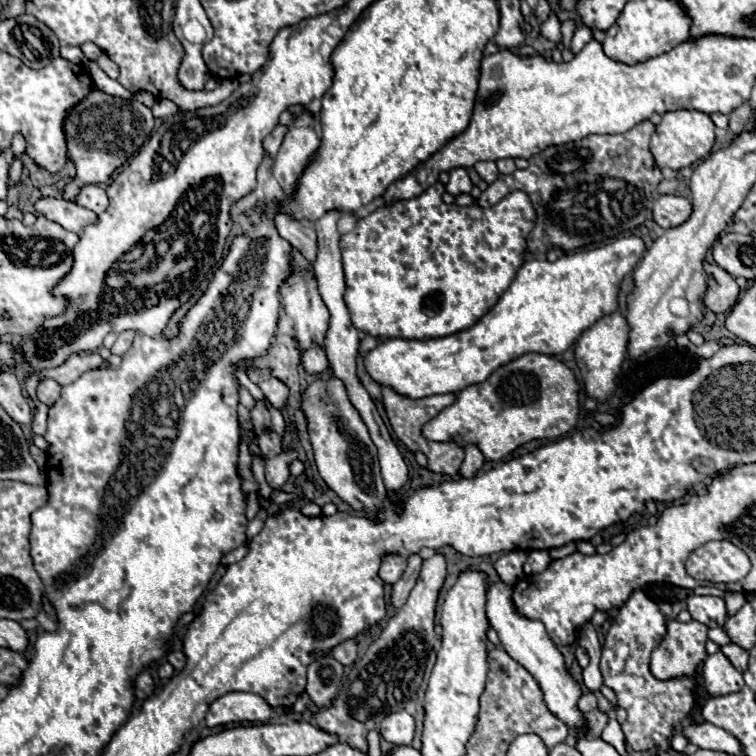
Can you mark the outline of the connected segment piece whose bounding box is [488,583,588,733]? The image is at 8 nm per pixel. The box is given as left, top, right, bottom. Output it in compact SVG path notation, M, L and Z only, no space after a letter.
M492 583L488 587L488 619L490 619L492 629L498 633L502 647L506 649L506 653L512 659L516 659L536 679L550 713L556 715L560 721L564 721L568 725L568 729L574 729L576 733L586 731L588 729L586 719L576 705L578 699L582 697L580 683L568 673L564 655L558 651L558 647L548 637L546 627L540 621L530 621L530 619L518 615L510 597L512 597L512 587L506 583Z

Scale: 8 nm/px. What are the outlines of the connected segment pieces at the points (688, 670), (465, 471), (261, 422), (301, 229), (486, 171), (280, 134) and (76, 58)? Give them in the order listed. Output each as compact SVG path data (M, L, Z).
M676 619L668 621L666 627L666 635L664 639L656 645L656 649L652 651L650 657L650 671L656 679L664 681L664 679L676 679L676 677L690 677L694 679L698 675L698 665L706 659L706 641L708 641L708 627L698 623L698 621L688 621L688 623L680 623Z
M468 445L466 447L466 459L460 467L460 475L462 477L474 477L476 471L484 465L484 455L476 445Z
M258 401L258 405L250 411L250 417L252 417L252 425L256 429L256 435L262 433L262 427L270 427L270 413L262 401Z
M280 211L276 213L276 229L286 241L290 241L294 249L298 249L310 263L314 263L318 251L318 239L316 239L316 229L310 221L306 223L296 221Z
M478 161L474 163L474 171L486 181L486 183L494 183L498 179L498 169L494 161Z
M278 125L270 135L266 135L266 137L264 137L262 147L264 147L264 151L266 151L266 155L268 155L270 159L274 159L274 155L278 153L278 149L280 149L280 145L282 145L282 139L284 139L286 131L288 131L288 127Z
M64 46L60 48L60 55L64 59L80 65L82 67L86 66L86 63L88 63L88 59L84 56L82 53L80 47L78 46Z

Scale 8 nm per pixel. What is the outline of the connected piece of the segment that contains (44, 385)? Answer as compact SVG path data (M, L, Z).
M44 379L38 385L38 401L44 405L54 405L60 397L60 385L54 379Z

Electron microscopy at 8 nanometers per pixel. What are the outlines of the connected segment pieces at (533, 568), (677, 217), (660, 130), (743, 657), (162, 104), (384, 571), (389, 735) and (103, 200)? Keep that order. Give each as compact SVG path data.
M530 551L526 563L524 563L524 573L526 575L534 575L534 573L542 573L548 565L550 565L550 553L548 551Z
M660 195L652 207L654 221L664 229L682 225L690 217L690 213L692 213L692 203L686 197L678 195Z
M670 111L664 113L662 121L656 125L656 131L650 141L650 153L654 155L654 161L658 167L670 167L670 169L684 169L692 163L704 159L710 155L714 147L714 123L706 113L700 111Z
M728 643L724 647L720 647L722 653L728 657L728 661L738 669L738 671L744 671L746 665L748 665L748 651L742 649L740 645L736 643Z
M167 99L157 100L151 110L155 118L167 118L178 113L185 114L175 103Z
M388 555L384 557L382 565L380 565L380 579L388 585L394 585L400 575L404 573L404 567L408 567L408 561L400 555Z
M406 711L388 715L380 725L380 735L392 745L410 745L414 739L414 717Z
M86 185L82 187L82 191L78 193L78 199L76 199L78 205L94 211L94 213L100 213L100 211L106 211L108 207L108 195L106 195L106 189L102 185Z

